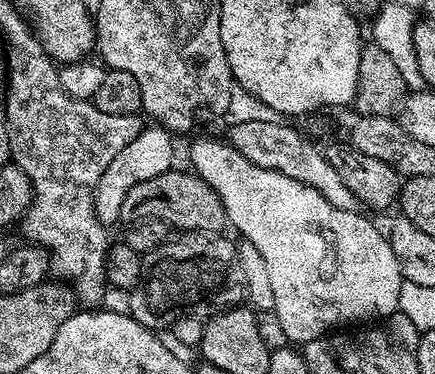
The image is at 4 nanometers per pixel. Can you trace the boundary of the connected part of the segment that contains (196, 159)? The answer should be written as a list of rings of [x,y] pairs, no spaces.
[[[200,137],[189,147],[188,157],[192,160],[191,172],[222,199],[227,224],[233,225],[241,233],[239,236],[262,255],[270,274],[270,287],[274,290],[271,312],[276,314],[278,323],[282,323],[289,342],[312,341],[329,331],[357,323],[376,323],[399,310],[403,281],[400,264],[387,236],[379,233],[375,223],[367,221],[363,212],[342,211],[334,207],[334,203],[326,203],[314,187],[306,187],[306,183],[298,183],[298,179],[250,163],[250,159],[224,139]]]

